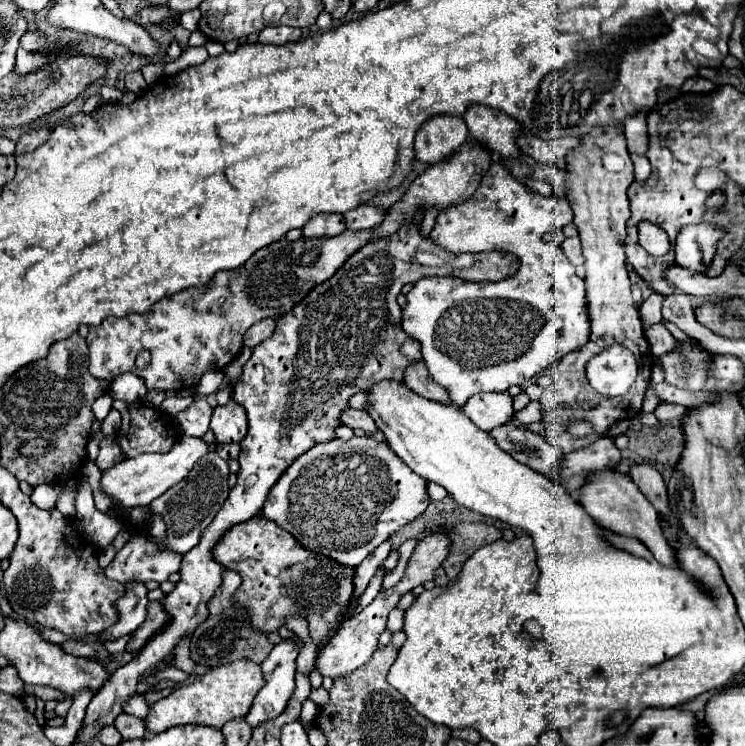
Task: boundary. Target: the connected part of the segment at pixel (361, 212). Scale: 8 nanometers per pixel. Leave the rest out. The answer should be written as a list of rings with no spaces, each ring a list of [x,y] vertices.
[[[361,204],[359,208],[353,208],[351,212],[347,212],[345,220],[347,220],[349,230],[375,228],[385,220],[385,208],[371,206],[371,204]]]

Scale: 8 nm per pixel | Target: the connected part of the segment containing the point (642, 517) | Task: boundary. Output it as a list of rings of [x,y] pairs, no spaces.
[[[603,472],[603,476],[589,476],[589,482],[581,488],[579,502],[583,508],[593,516],[599,524],[603,524],[607,530],[613,530],[615,534],[629,536],[641,540],[663,566],[675,566],[679,564],[675,560],[675,550],[671,548],[671,542],[667,540],[659,512],[653,508],[653,504],[641,494],[641,490],[633,484],[633,480],[619,472]]]

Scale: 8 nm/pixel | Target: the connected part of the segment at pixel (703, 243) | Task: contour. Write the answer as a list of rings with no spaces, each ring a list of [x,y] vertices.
[[[699,224],[699,226],[683,226],[677,244],[677,264],[695,272],[701,272],[715,254],[715,244],[723,236],[721,228],[715,228],[713,224]]]

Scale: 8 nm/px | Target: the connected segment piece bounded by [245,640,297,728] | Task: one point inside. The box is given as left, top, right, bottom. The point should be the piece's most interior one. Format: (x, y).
(279, 669)

